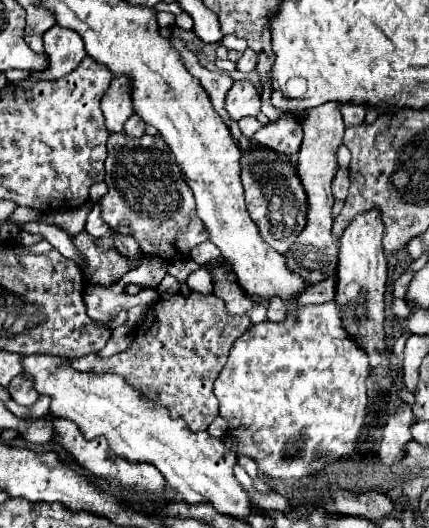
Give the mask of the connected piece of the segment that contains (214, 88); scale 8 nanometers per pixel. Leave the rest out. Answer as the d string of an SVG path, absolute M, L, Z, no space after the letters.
M170 38L170 42L172 42L172 46L180 52L180 56L182 56L182 60L184 60L186 68L190 70L190 74L196 76L196 78L202 82L204 90L208 92L208 96L210 96L210 100L212 100L212 104L214 104L214 110L222 116L222 120L228 124L228 128L230 128L230 132L232 132L232 136L234 136L234 140L238 142L238 138L240 138L238 124L236 124L236 122L230 122L228 116L224 114L224 96L226 96L228 88L234 84L234 80L232 80L228 74L224 74L224 72L218 72L218 70L216 70L216 72L210 72L210 70L202 68L202 66L198 64L196 54L186 48L184 40Z

